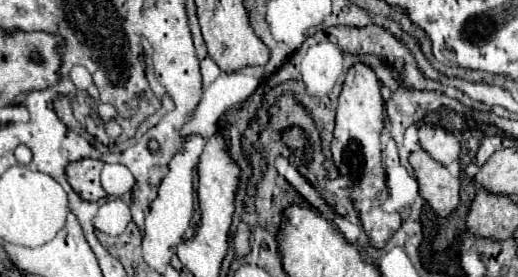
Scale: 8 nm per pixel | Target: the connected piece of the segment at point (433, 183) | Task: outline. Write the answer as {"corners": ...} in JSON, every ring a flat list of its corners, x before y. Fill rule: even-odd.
{"corners":[[421,147,409,155,415,177,419,181,419,193,443,219,459,205,459,177,453,177,443,163,435,163]]}

